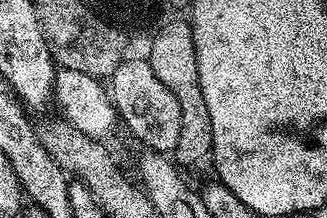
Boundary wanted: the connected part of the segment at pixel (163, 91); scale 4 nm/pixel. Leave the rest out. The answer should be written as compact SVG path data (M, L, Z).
M127 57L109 76L109 92L118 118L127 125L144 148L162 153L172 152L178 143L180 124L179 101L151 69L146 58Z

